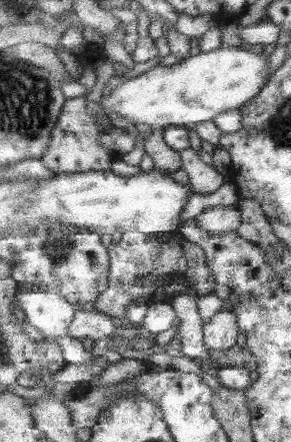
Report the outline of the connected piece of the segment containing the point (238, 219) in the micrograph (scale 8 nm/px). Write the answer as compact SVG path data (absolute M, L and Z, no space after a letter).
M232 205L208 206L196 218L199 225L210 233L232 232L243 222L242 212Z

